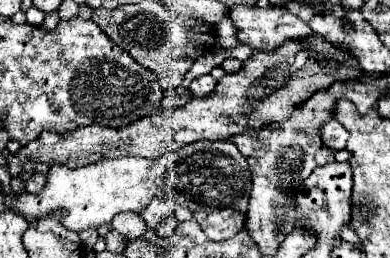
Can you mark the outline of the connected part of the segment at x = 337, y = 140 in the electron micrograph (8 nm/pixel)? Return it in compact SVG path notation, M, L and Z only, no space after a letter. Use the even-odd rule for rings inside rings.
M330 120L328 124L322 126L322 140L324 140L324 146L328 146L332 150L342 150L342 148L346 148L348 132L338 120Z

